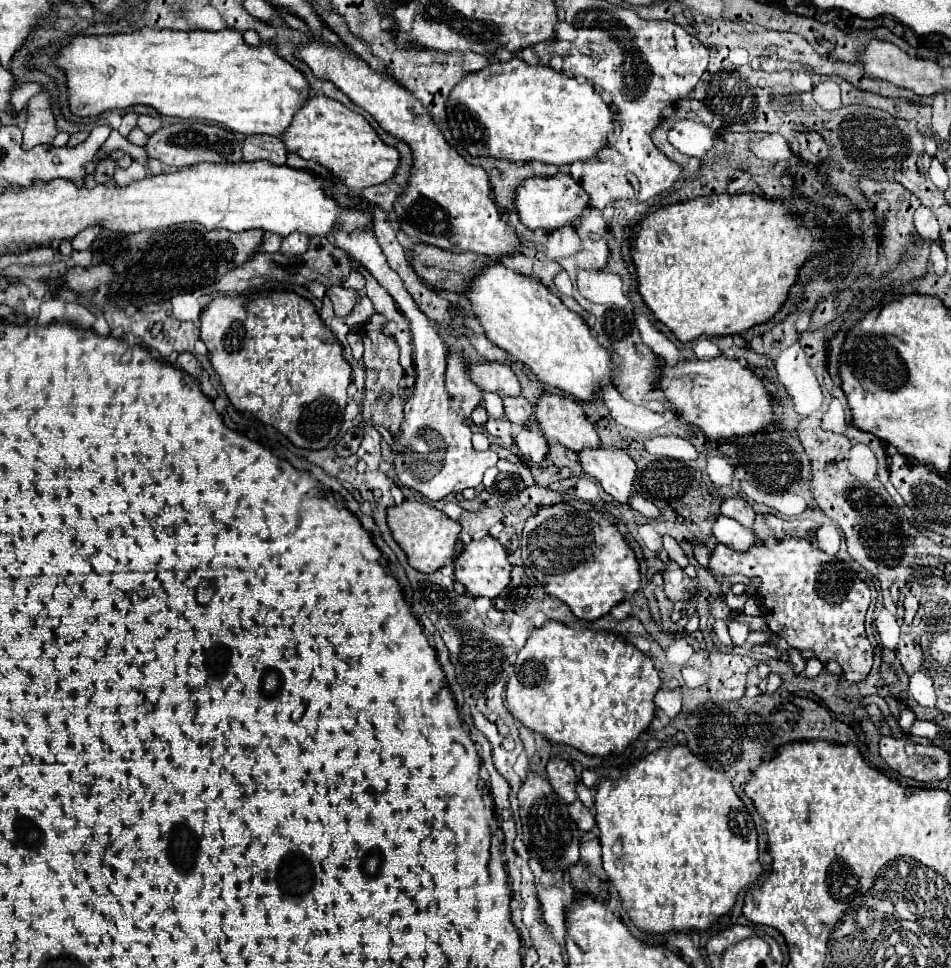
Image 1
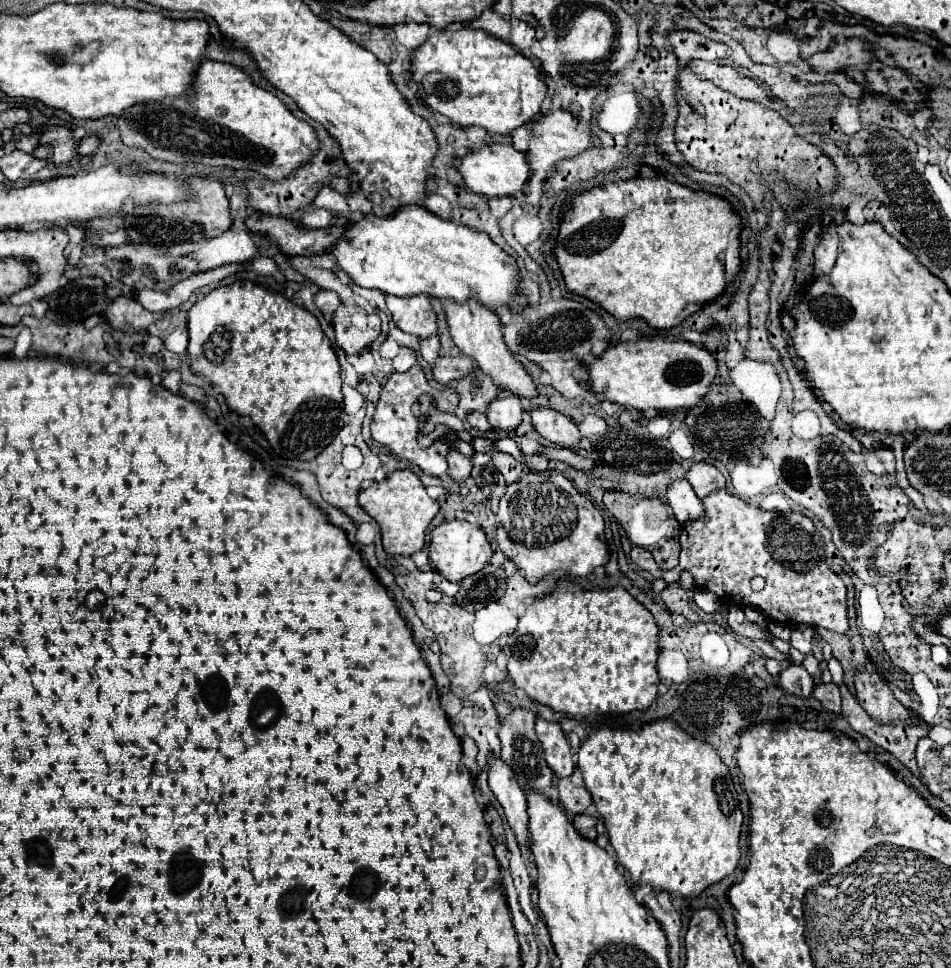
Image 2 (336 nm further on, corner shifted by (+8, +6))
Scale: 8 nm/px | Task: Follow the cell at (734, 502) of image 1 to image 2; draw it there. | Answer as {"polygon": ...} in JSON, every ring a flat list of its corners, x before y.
{"polygon":[[695,463,687,471,687,481,691,483,697,497,701,497,701,499,715,489,725,487,725,477,721,475,721,471,717,467,713,467,709,463]]}

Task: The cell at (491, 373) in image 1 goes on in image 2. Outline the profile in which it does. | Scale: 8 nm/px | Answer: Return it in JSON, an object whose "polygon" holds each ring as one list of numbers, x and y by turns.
{"polygon":[[385,295,385,303,391,311,393,323,401,331,417,337,437,335,437,317,427,295,413,295,413,299]]}

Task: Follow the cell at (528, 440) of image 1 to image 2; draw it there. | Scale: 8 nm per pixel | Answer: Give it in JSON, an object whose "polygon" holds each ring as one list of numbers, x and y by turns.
{"polygon":[[507,395,507,397,495,399,487,407,487,419,495,431,515,431,515,427,523,419,521,399,517,395]]}

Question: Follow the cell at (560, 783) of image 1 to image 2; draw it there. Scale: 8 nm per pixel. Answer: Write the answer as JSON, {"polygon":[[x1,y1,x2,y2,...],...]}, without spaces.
{"polygon":[[537,717,535,723,537,739,541,741,543,755,547,765,557,777,569,777,575,769,571,759,571,747,567,743,567,737,561,731,561,725,555,721,547,721,543,717]]}

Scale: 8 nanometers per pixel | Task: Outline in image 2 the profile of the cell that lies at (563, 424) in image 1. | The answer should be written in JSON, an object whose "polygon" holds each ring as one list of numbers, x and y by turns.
{"polygon":[[443,299,443,309,447,317,447,325,451,331,453,343,469,357,473,357,479,367,491,375,491,379,497,383,497,387,505,389,511,395,519,395,523,399,535,399,537,397,537,387,533,379,527,375,527,371,515,361,515,357,507,351,503,343,503,333,501,333,501,321,493,311,487,307,481,307,477,299,469,299,469,303,453,303,453,299]]}

